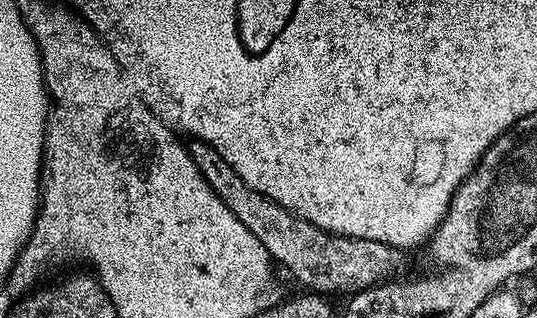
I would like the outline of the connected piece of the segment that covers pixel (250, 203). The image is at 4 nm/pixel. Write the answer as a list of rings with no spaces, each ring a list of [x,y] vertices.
[[[192,140],[187,143],[188,154],[194,160],[199,170],[217,186],[220,194],[228,197],[229,204],[234,204],[234,209],[242,212],[245,220],[250,220],[253,228],[258,228],[266,241],[272,245],[274,252],[278,252],[285,260],[290,260],[293,268],[298,268],[298,273],[311,282],[316,282],[321,292],[328,290],[348,290],[347,292],[359,292],[375,285],[392,266],[393,247],[375,242],[374,240],[362,240],[351,238],[345,234],[330,234],[327,230],[318,228],[305,218],[292,214],[285,206],[270,200],[262,192],[256,192],[218,156],[218,152],[208,142]]]

